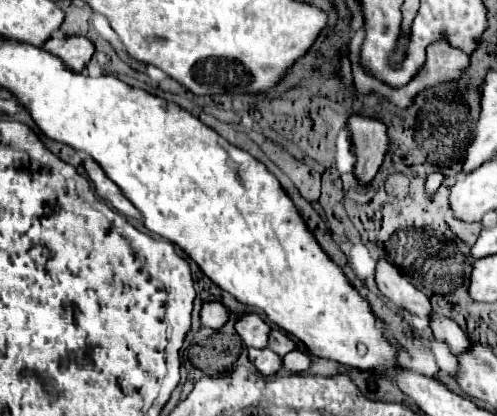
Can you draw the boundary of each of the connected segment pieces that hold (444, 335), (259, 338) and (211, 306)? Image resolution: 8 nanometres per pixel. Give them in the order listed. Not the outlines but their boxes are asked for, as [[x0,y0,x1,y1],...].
[[432,315,472,355],[236,313,270,349],[200,301,230,329]]

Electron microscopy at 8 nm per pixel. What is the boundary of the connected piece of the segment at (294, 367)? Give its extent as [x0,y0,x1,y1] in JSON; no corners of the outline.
[284,351,312,371]

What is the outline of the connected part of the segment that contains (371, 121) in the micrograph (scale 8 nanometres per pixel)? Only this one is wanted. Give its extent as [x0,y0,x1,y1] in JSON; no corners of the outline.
[348,115,390,183]

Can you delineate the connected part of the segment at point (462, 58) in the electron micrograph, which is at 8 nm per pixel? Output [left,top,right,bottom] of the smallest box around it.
[422,41,468,87]

